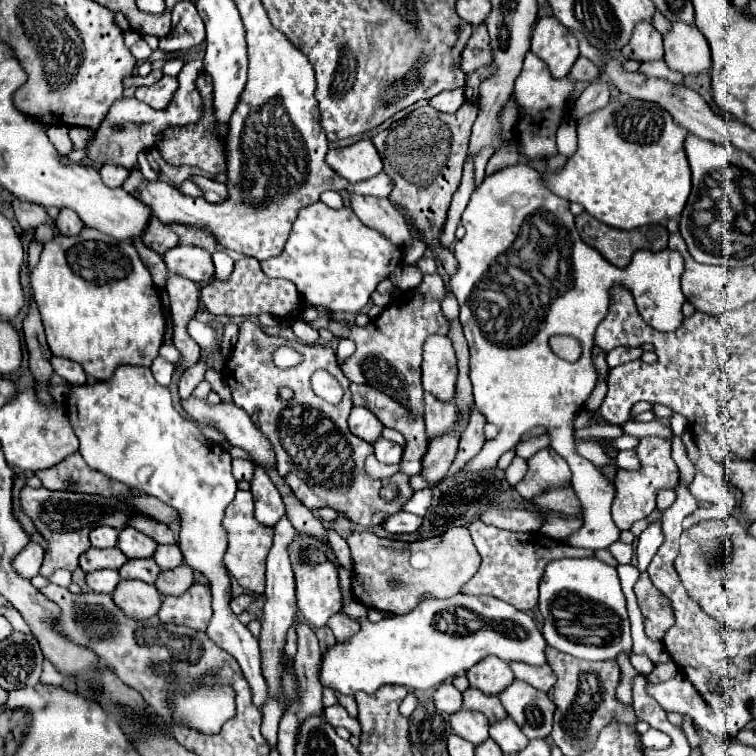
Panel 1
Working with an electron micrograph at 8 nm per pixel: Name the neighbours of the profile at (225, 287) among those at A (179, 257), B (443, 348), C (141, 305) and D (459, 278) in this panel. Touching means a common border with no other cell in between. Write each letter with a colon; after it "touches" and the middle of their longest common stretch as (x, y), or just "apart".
A: touches (209, 280)
B: apart
C: apart
D: apart

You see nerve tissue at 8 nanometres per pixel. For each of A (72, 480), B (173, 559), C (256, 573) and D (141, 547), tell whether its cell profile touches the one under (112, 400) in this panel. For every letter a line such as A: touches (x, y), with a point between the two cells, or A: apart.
A: touches (104, 473)
B: touches (181, 553)
C: touches (226, 535)
D: apart

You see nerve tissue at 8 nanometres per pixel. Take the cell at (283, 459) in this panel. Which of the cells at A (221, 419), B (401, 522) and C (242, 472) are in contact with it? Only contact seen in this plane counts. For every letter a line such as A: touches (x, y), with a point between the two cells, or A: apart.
A: touches (261, 429)
B: touches (390, 515)
C: apart

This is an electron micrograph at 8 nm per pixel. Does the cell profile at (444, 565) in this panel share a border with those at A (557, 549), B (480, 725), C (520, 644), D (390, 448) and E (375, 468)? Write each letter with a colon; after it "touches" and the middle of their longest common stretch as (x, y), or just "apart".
A: touches (479, 555)
B: apart
C: touches (420, 601)
D: apart
E: apart

